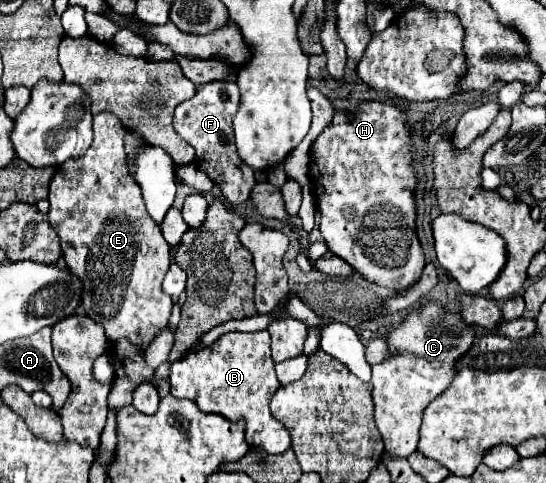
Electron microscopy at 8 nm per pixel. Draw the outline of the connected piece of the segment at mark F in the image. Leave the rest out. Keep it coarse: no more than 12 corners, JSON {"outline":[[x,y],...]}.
{"outline":[[234,82],[198,86],[174,130],[232,208],[250,198],[254,170],[234,148]]}

